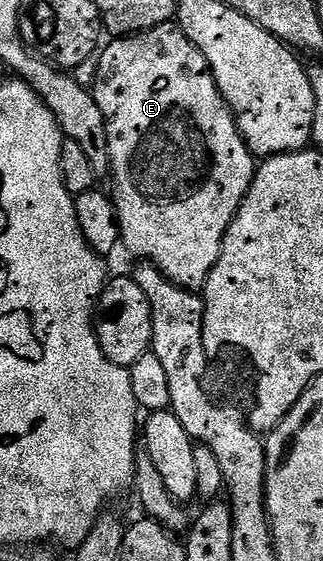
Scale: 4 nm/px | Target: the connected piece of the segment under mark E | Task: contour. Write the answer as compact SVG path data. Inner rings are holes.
M165 22L163 26L145 30L143 34L118 36L108 42L105 43L106 51L104 46L99 55L99 70L98 75L95 76L92 93L108 128L110 178L112 183L114 182L112 197L118 213L118 227L122 233L121 245L124 250L126 246L127 252L135 254L138 260L158 269L168 281L183 286L186 290L201 291L206 285L212 268L218 262L224 236L252 184L256 159L242 139L242 133L238 130L238 119L230 111L230 105L224 100L214 75L210 73L210 65L207 64L206 57L199 52L196 44L192 44L192 40L188 40L188 36L184 36L181 26L174 22Z

